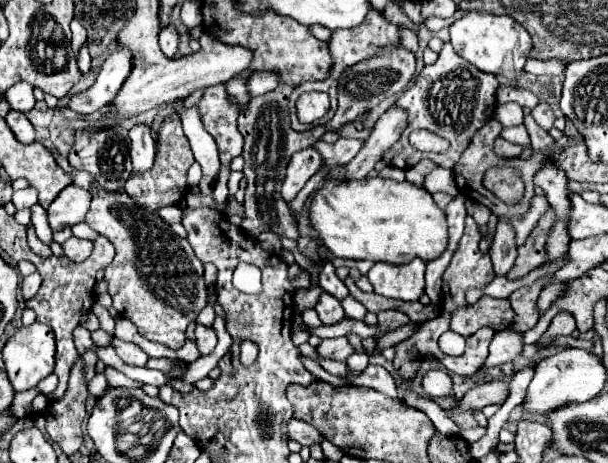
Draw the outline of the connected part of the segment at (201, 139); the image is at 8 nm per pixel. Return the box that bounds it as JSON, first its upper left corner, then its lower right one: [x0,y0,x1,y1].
[173,101,219,177]

